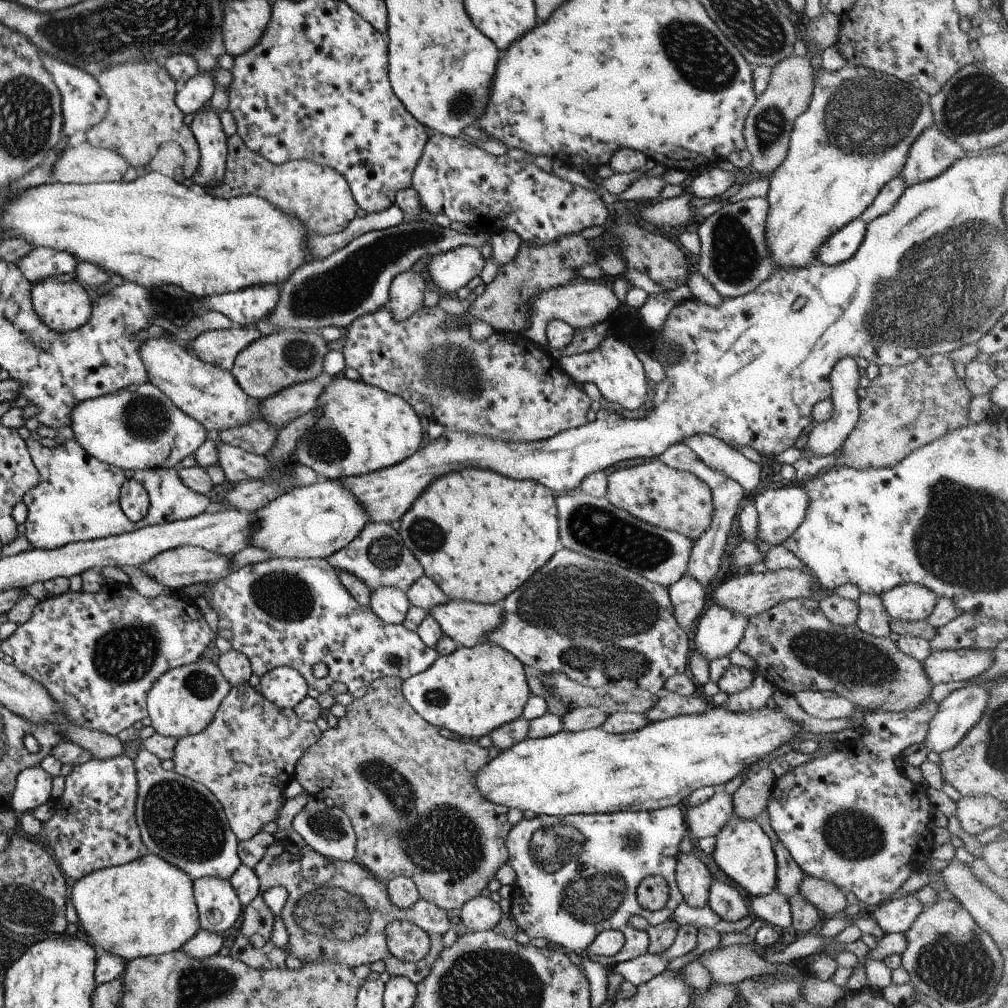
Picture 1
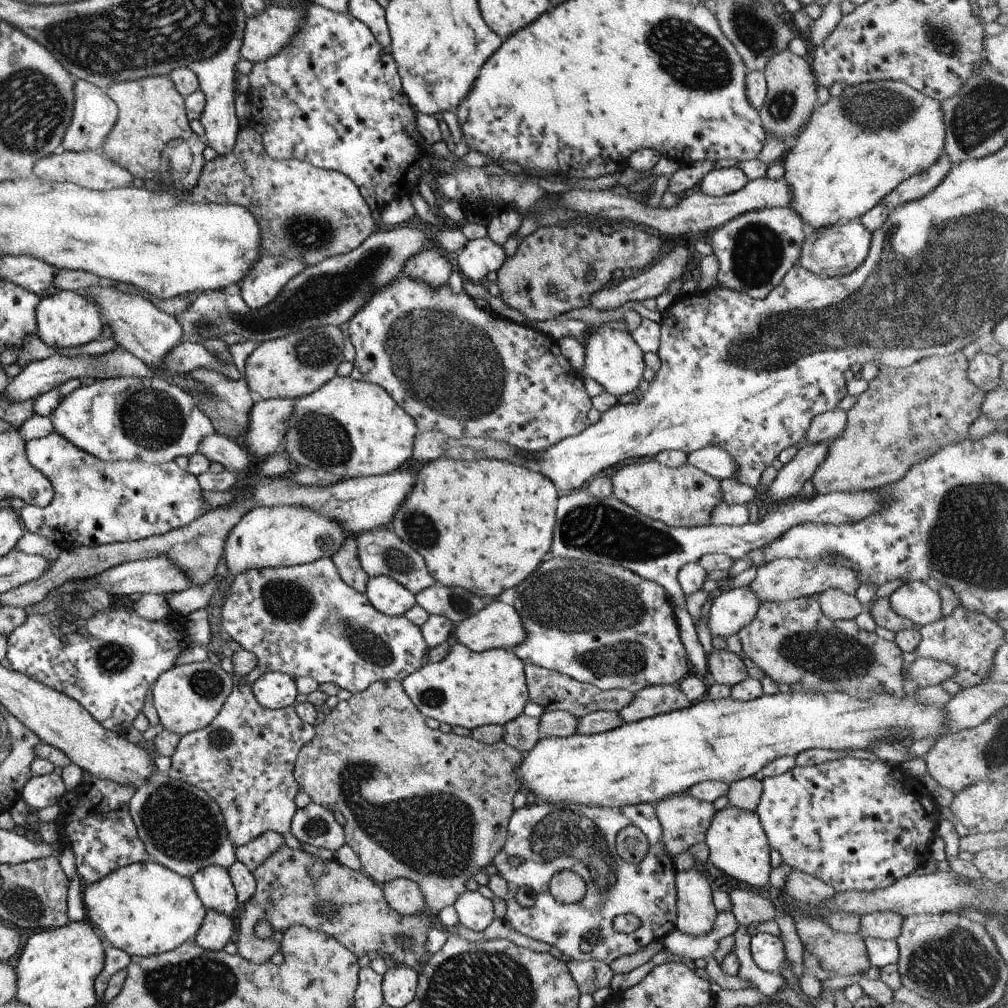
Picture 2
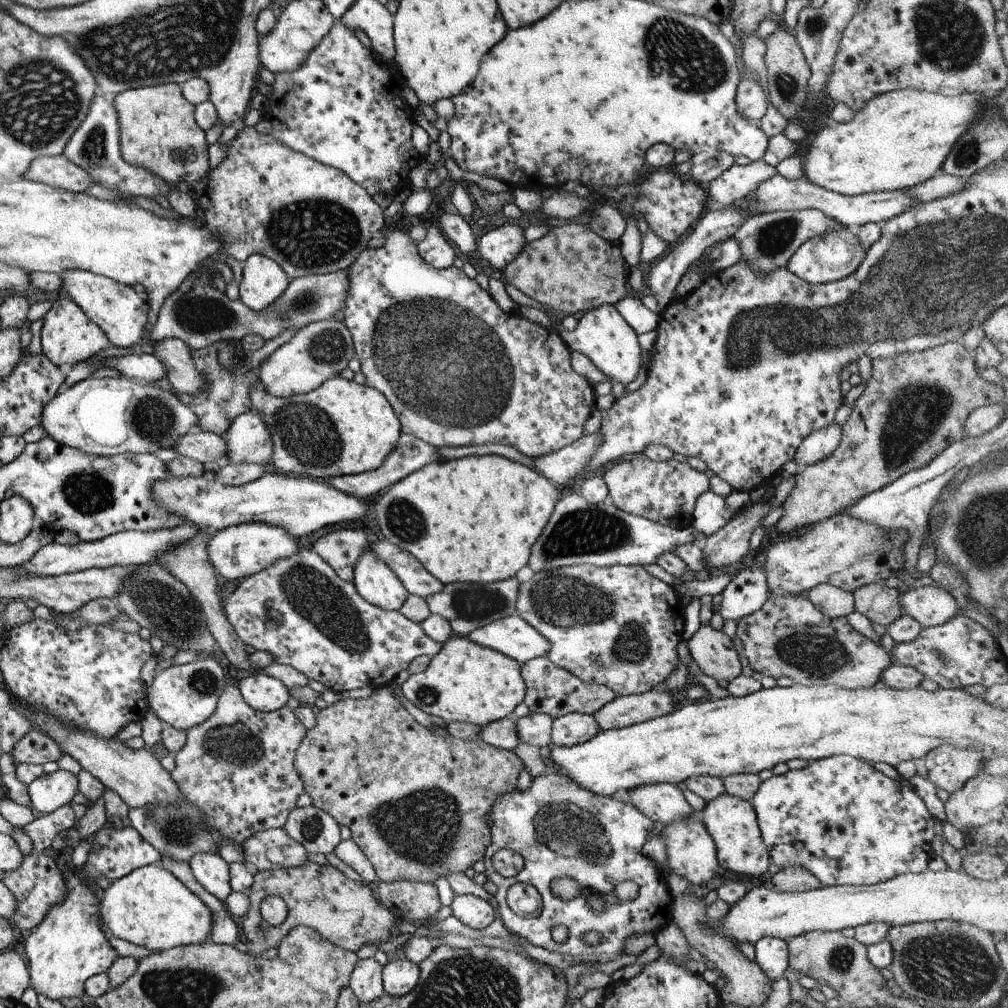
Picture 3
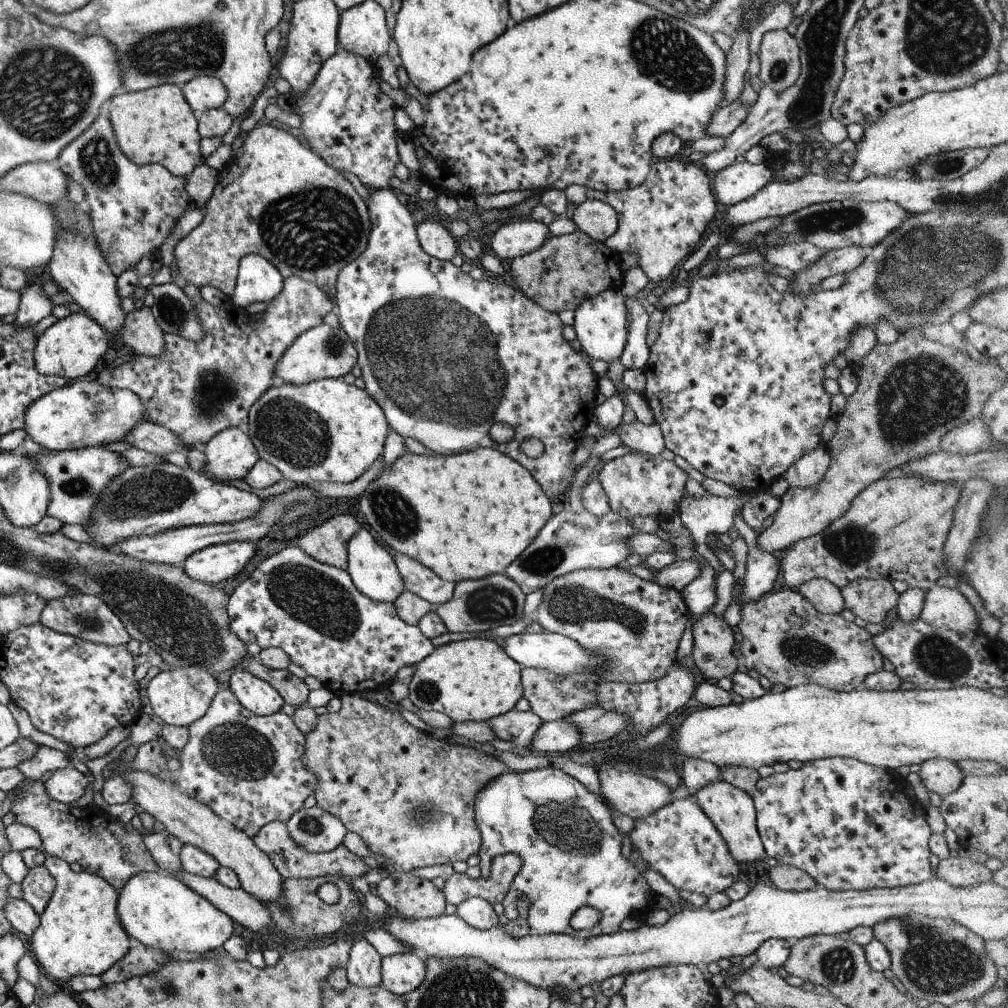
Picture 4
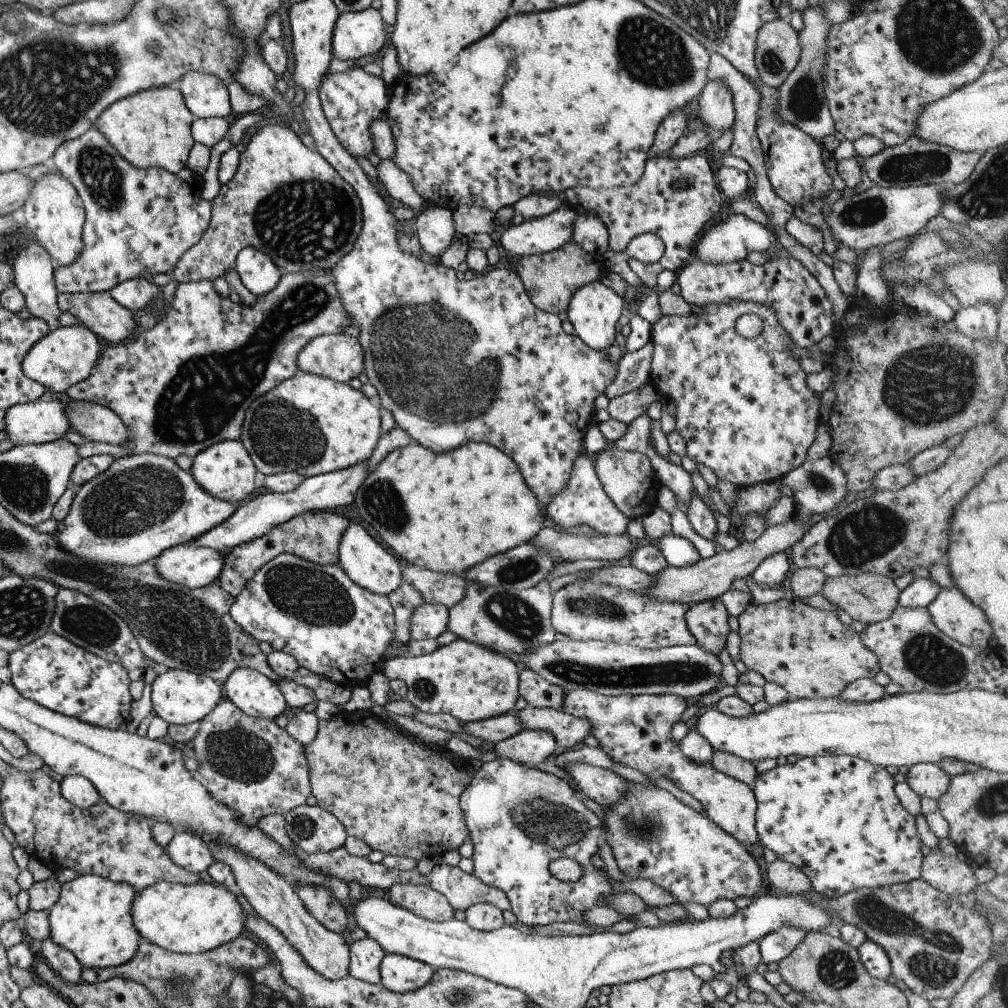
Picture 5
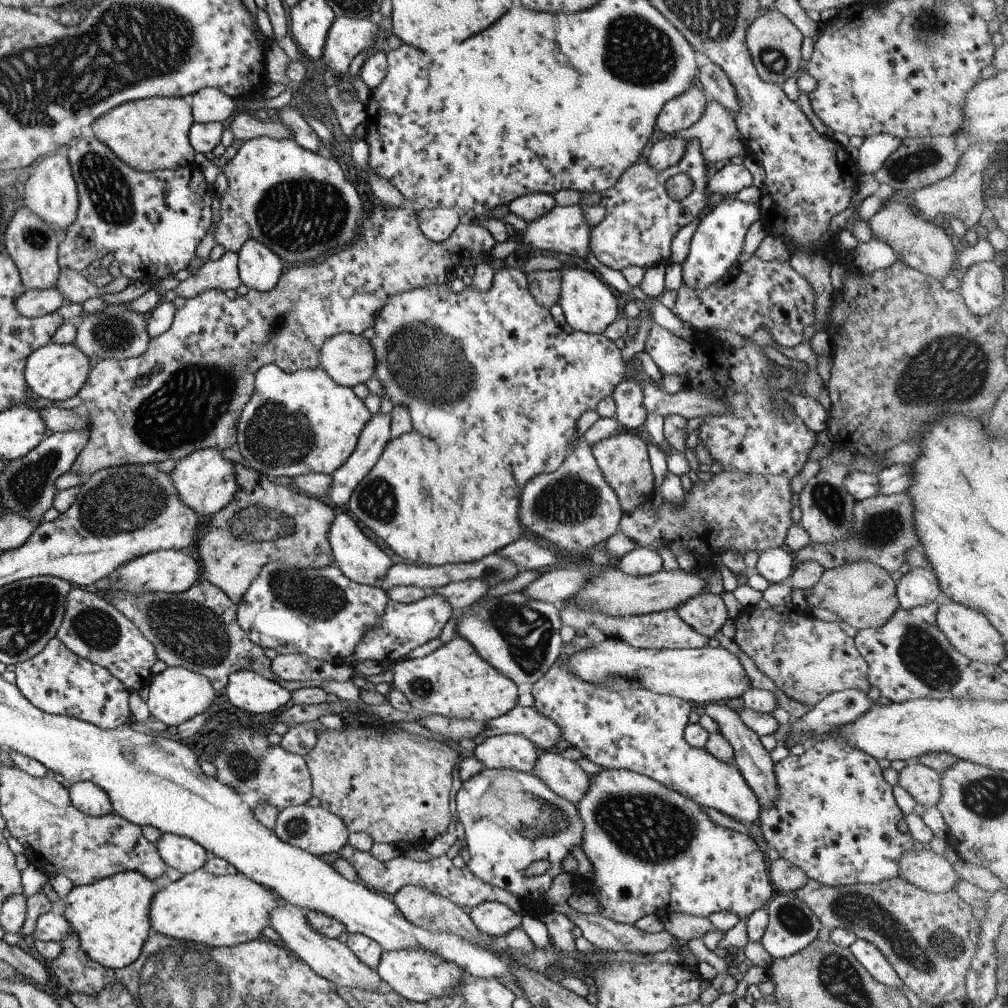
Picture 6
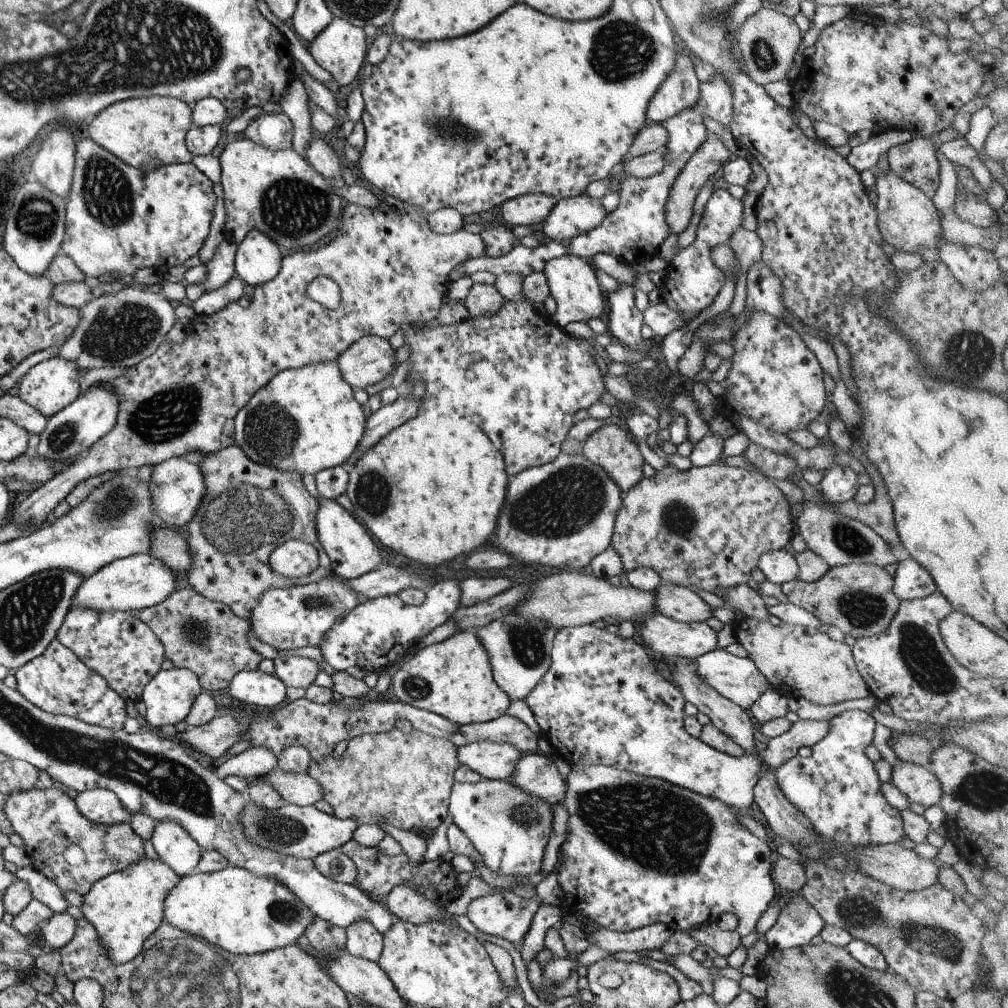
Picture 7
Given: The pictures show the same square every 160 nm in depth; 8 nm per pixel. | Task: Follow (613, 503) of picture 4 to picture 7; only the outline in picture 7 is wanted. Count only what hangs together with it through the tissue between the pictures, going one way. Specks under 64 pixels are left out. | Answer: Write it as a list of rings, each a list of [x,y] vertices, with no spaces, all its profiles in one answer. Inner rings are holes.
[[[603,420],[603,425],[587,435],[580,450],[588,461],[596,464],[608,474],[608,477],[622,490],[622,494],[626,493],[636,482],[639,482],[642,477],[641,464],[644,463],[644,460],[633,436],[629,434],[627,429],[611,424],[608,420]]]

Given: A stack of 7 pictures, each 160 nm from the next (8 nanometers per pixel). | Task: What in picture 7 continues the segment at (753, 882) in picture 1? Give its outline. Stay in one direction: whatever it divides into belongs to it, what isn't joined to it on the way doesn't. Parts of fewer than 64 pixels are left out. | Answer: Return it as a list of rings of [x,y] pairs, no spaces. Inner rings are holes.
[[[591,623],[586,625],[579,625],[574,627],[560,628],[552,638],[552,649],[550,650],[550,663],[545,671],[545,674],[541,676],[539,682],[535,683],[535,686],[531,689],[531,692],[524,698],[525,704],[528,706],[531,714],[540,728],[540,736],[545,737],[545,740],[549,742],[549,746],[553,748],[555,756],[559,756],[568,761],[572,765],[605,765],[608,767],[615,767],[620,771],[629,771],[636,775],[645,775],[648,777],[655,777],[669,784],[677,785],[678,787],[696,792],[703,796],[717,797],[717,800],[724,802],[724,805],[732,806],[737,812],[743,812],[745,808],[752,802],[752,790],[755,783],[762,777],[762,774],[767,770],[774,771],[778,766],[781,766],[786,760],[795,756],[797,750],[801,746],[812,747],[826,732],[828,729],[827,721],[807,721],[799,719],[798,722],[793,723],[790,729],[779,736],[773,737],[765,744],[764,748],[754,755],[741,755],[740,757],[734,757],[724,752],[715,750],[710,746],[707,746],[704,742],[701,742],[698,738],[692,737],[685,732],[683,728],[683,704],[685,702],[683,695],[679,692],[679,689],[662,673],[661,670],[657,670],[654,665],[655,659],[652,654],[648,652],[641,642],[638,642],[635,636],[629,638],[623,638],[617,633],[611,633],[606,631],[605,627],[595,628]]]

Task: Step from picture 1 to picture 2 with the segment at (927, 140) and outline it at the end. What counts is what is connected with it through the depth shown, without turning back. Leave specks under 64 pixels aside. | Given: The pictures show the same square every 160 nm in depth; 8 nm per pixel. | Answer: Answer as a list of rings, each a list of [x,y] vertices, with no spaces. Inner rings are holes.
[[[942,152],[929,169],[900,182],[878,204],[885,205],[892,211],[895,207],[906,202],[923,198],[925,193],[934,189],[944,179],[945,173],[950,167],[951,164],[946,154]]]

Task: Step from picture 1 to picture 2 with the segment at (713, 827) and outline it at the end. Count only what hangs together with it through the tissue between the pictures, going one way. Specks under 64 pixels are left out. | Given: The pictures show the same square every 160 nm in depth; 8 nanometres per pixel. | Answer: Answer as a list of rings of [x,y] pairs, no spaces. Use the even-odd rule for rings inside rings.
[[[688,792],[656,800],[652,804],[652,807],[655,809],[657,820],[662,828],[664,853],[670,859],[675,856],[675,854],[679,854],[679,852],[688,849],[691,845],[703,841],[711,817],[716,813],[711,803],[697,800]]]

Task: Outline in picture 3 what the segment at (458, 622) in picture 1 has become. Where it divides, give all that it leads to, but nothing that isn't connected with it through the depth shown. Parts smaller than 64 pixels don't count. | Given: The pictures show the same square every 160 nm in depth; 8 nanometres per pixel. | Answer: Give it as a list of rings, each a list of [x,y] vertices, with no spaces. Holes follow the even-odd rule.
[[[515,615],[472,630],[467,638],[479,646],[496,650],[519,664],[545,657],[550,649],[550,642],[544,636]]]

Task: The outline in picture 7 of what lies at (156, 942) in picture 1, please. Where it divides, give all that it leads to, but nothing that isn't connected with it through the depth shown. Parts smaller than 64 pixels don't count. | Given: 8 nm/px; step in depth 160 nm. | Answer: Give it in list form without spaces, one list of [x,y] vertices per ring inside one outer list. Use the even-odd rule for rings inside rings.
[[[228,864],[224,869],[211,874],[198,873],[181,877],[165,897],[162,922],[177,927],[185,934],[202,938],[233,955],[254,955],[297,944],[297,938],[304,934],[314,918],[311,910],[277,879],[257,876],[244,868]]]

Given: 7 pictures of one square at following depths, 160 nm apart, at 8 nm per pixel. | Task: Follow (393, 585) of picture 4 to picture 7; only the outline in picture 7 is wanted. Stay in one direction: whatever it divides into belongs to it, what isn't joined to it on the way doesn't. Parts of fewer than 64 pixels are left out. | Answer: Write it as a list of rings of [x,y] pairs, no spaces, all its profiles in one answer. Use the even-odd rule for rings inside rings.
[[[319,494],[318,497],[320,501],[317,500],[316,535],[321,548],[328,556],[333,574],[349,580],[377,569],[382,560],[379,550],[365,532],[364,525],[343,509],[335,499],[325,499]]]

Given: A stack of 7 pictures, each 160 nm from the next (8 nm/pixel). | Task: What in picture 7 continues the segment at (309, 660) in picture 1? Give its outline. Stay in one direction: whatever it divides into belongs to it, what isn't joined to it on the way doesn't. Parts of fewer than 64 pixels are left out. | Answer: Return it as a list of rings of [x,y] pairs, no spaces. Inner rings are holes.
[[[333,574],[327,578],[322,578],[319,582],[309,583],[304,586],[295,586],[285,589],[267,589],[255,605],[249,618],[249,628],[255,633],[257,638],[265,644],[269,644],[277,650],[290,652],[293,648],[303,648],[303,646],[317,647],[321,635],[326,634],[326,630],[347,614],[361,599],[344,585],[344,580],[340,583],[335,580]]]

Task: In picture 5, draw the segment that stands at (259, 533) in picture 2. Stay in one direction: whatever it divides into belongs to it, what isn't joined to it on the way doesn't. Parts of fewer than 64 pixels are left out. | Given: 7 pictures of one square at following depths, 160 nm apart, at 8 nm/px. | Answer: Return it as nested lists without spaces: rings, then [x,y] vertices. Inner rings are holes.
[[[185,543],[162,550],[152,564],[167,582],[196,589],[215,582],[223,566],[222,558],[212,548]]]

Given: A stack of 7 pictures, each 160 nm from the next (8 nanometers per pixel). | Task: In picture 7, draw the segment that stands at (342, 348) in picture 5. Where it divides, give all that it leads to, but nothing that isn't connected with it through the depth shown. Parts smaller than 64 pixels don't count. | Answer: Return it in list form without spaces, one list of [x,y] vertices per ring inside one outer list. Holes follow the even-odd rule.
[[[365,335],[350,344],[336,358],[336,363],[343,380],[352,389],[364,389],[365,386],[369,387],[375,382],[388,381],[389,374],[394,372],[394,367],[396,366],[395,350],[387,343],[387,339],[375,335]]]

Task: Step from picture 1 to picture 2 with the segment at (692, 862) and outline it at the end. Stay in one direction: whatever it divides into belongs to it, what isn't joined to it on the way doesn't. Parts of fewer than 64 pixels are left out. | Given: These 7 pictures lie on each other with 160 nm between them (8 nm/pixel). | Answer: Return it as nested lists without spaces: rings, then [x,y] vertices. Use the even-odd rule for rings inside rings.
[[[692,869],[677,872],[674,878],[674,889],[676,892],[675,930],[694,937],[705,936],[705,933],[713,928],[717,911],[712,903],[712,891],[709,889],[705,878]]]

